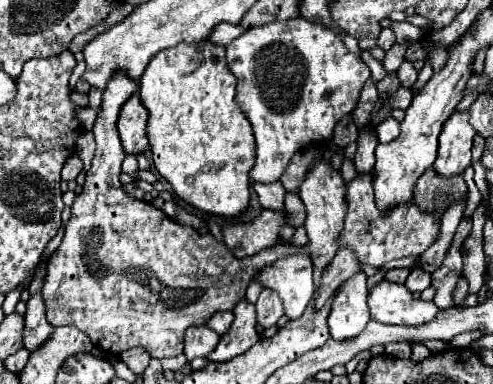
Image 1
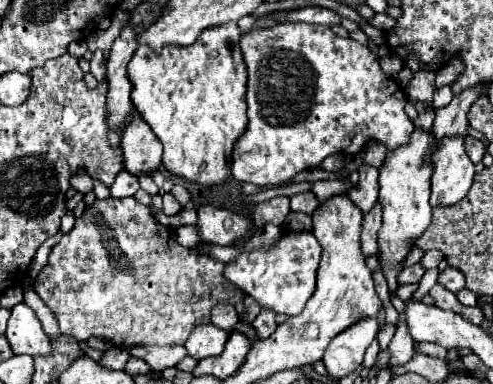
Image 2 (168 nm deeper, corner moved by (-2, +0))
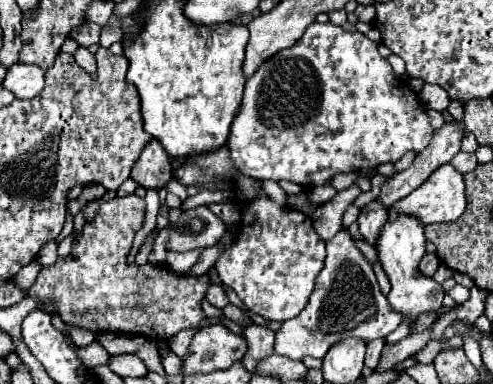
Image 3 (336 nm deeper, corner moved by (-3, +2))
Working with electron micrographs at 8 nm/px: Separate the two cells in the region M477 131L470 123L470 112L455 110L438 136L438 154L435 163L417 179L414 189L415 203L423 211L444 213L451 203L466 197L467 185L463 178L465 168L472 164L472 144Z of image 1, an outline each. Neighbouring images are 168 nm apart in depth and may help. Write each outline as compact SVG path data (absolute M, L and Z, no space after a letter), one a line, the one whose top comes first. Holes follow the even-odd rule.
M455 110L438 136L438 154L432 164L435 171L451 177L472 164L472 144L477 131L470 123L470 112Z
M430 166L430 168L427 168L426 173L417 179L414 189L415 203L419 205L423 211L440 214L444 213L451 203L455 203L467 196L466 193L468 188L463 178L463 174L464 173L461 172L459 175L446 177L438 174L435 171L435 168Z

